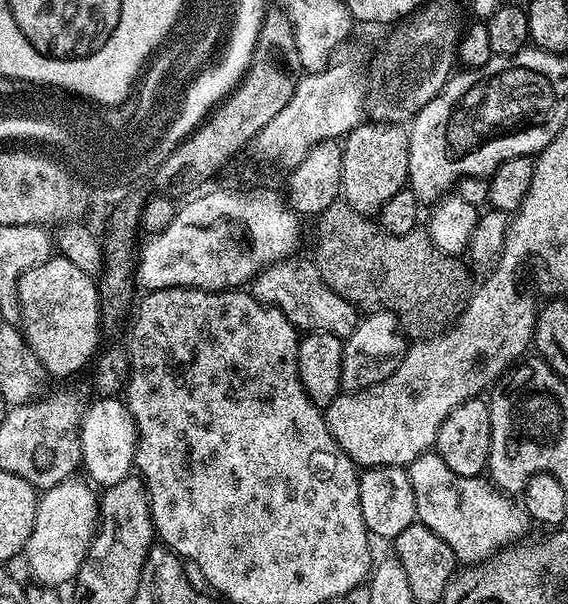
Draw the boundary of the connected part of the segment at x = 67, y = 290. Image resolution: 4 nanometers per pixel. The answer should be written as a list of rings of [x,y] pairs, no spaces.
[[[51,257],[43,264],[23,272],[18,279],[18,291],[26,346],[34,352],[49,374],[51,371],[54,375],[74,375],[86,362],[87,366],[95,358],[99,350],[100,300],[97,282],[86,275],[84,269],[76,269],[76,265],[65,257]]]

